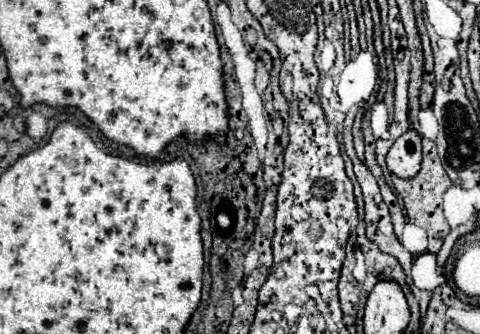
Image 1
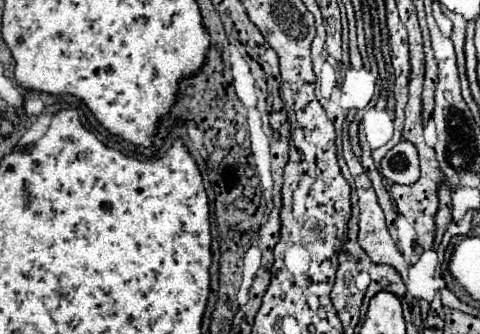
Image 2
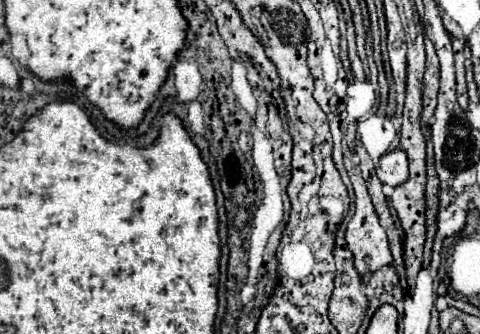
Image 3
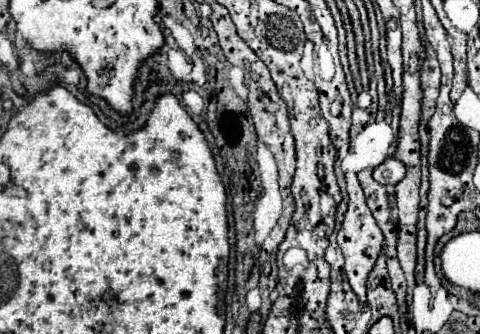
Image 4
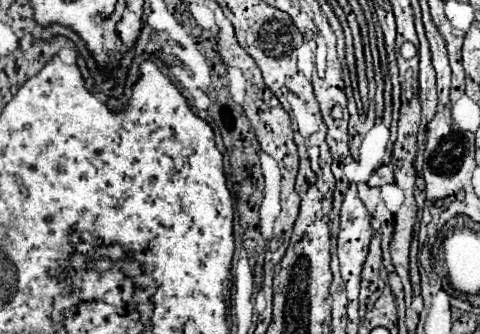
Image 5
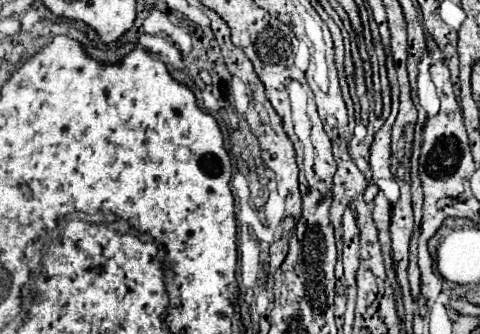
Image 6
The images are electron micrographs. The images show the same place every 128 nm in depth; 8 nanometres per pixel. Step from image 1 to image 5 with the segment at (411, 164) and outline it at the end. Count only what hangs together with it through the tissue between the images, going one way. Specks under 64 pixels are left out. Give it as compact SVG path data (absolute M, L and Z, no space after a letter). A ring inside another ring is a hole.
M380 166L368 180L368 186L384 186L384 184L392 184L394 182L394 174L390 166Z

